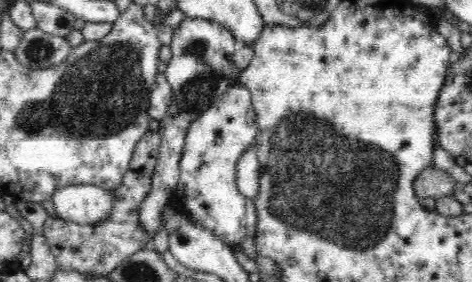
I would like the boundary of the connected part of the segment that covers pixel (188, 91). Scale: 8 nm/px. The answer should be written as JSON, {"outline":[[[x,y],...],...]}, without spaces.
{"outline":[[[187,17],[173,31],[170,43],[172,59],[168,61],[164,73],[171,86],[172,101],[168,113],[159,121],[158,134],[161,136],[161,147],[152,179],[153,187],[146,200],[138,207],[138,222],[144,226],[151,243],[160,227],[164,208],[170,203],[173,191],[179,185],[179,157],[183,149],[184,134],[190,125],[204,111],[209,110],[234,83],[238,84],[240,77],[238,66],[233,61],[239,45],[218,22]]]}

